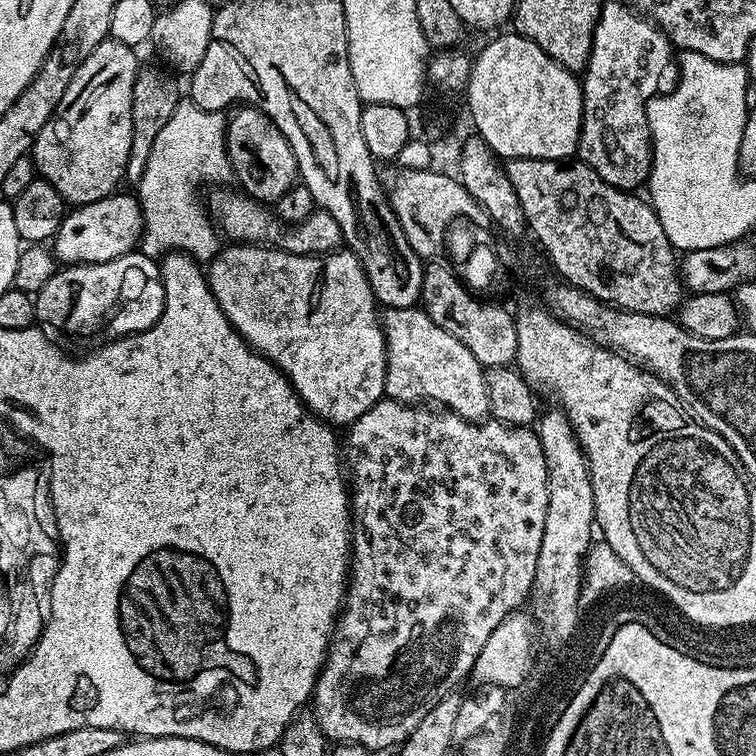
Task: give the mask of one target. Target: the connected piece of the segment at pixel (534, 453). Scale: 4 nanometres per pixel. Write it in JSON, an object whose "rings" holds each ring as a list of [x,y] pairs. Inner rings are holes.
{"rings":[[[373,410],[362,414],[362,418],[353,420],[347,429],[349,432],[346,468],[350,473],[352,555],[342,611],[332,630],[328,657],[324,659],[324,667],[316,679],[314,693],[314,717],[327,739],[332,742],[353,742],[371,750],[392,747],[395,749],[410,738],[419,726],[418,702],[426,694],[430,682],[434,682],[448,668],[454,652],[458,650],[462,658],[468,654],[482,654],[486,638],[490,638],[490,634],[512,611],[523,605],[520,603],[524,599],[529,599],[536,582],[536,563],[540,557],[548,505],[548,467],[540,440],[531,427],[502,424],[493,418],[485,419],[483,422],[464,420],[447,410],[380,411]]]}

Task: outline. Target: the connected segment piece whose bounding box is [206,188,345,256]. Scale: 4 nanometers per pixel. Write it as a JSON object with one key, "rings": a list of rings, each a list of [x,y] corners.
{"rings":[[[220,188],[211,192],[209,198],[206,198],[206,204],[219,228],[227,239],[241,244],[259,244],[265,242],[278,241],[279,247],[286,252],[293,252],[299,256],[310,256],[313,254],[327,254],[335,252],[345,243],[342,227],[337,219],[332,218],[328,212],[321,210],[312,210],[308,217],[301,224],[296,224],[293,228],[284,228],[280,232],[280,224],[267,212],[265,205],[259,200],[252,199],[251,196],[243,191],[228,191],[228,188]]]}

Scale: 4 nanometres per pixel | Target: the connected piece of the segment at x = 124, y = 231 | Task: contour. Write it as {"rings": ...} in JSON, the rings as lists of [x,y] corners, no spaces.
{"rings":[[[113,194],[98,202],[73,207],[54,237],[54,255],[61,265],[101,264],[124,256],[139,245],[143,234],[143,211],[135,195]]]}

